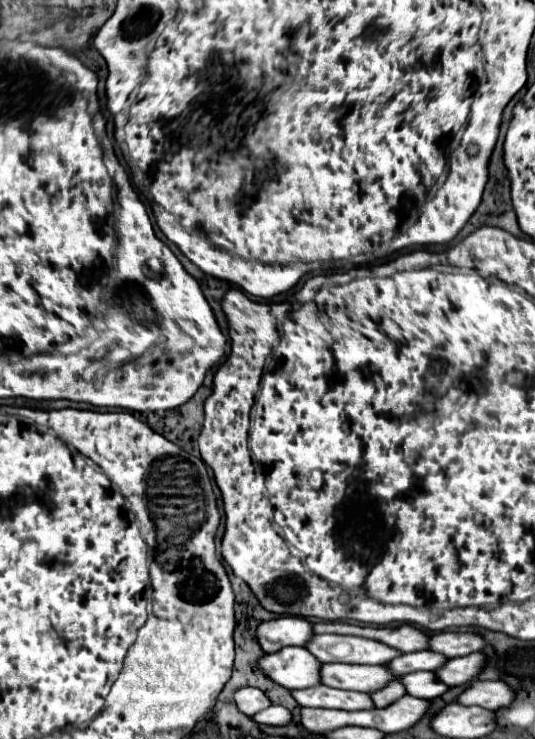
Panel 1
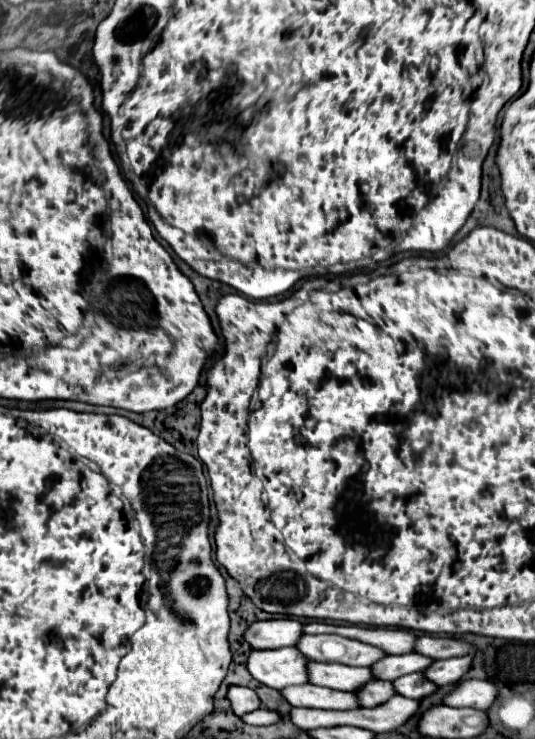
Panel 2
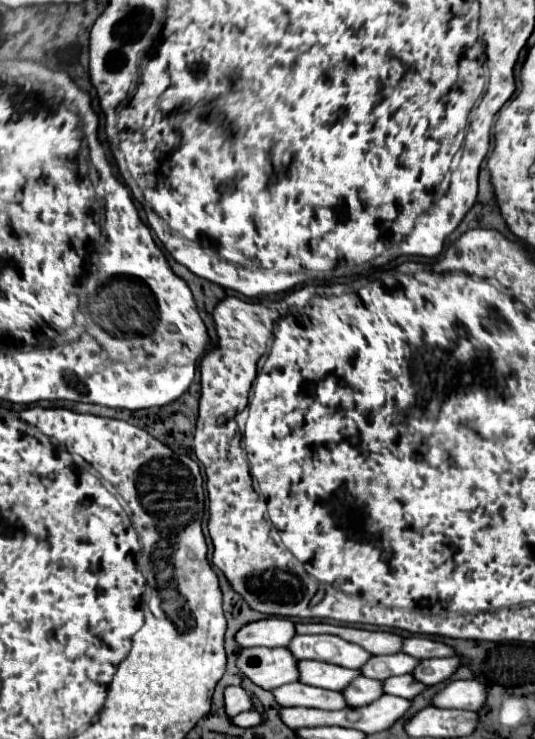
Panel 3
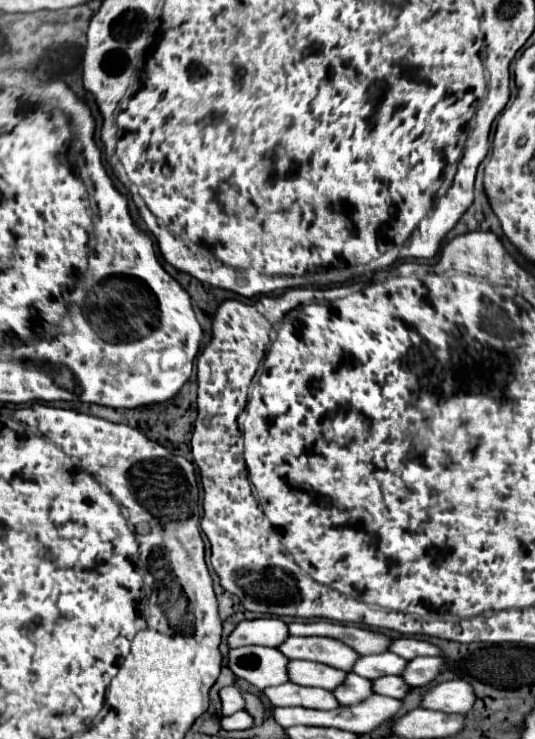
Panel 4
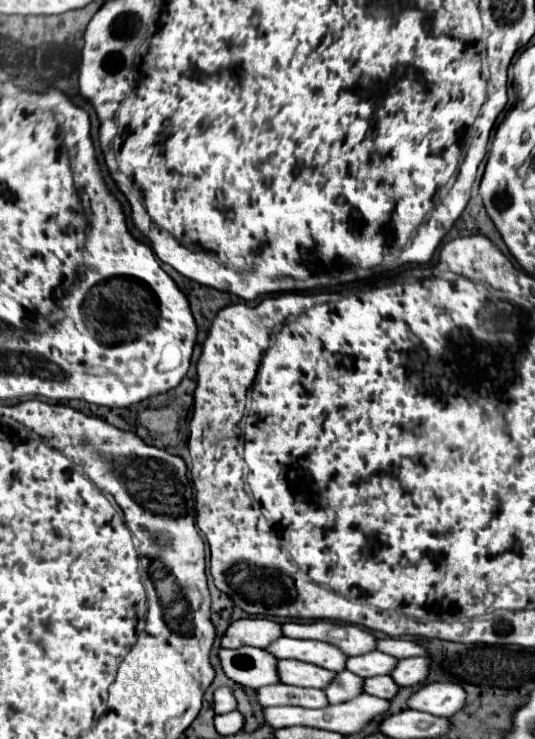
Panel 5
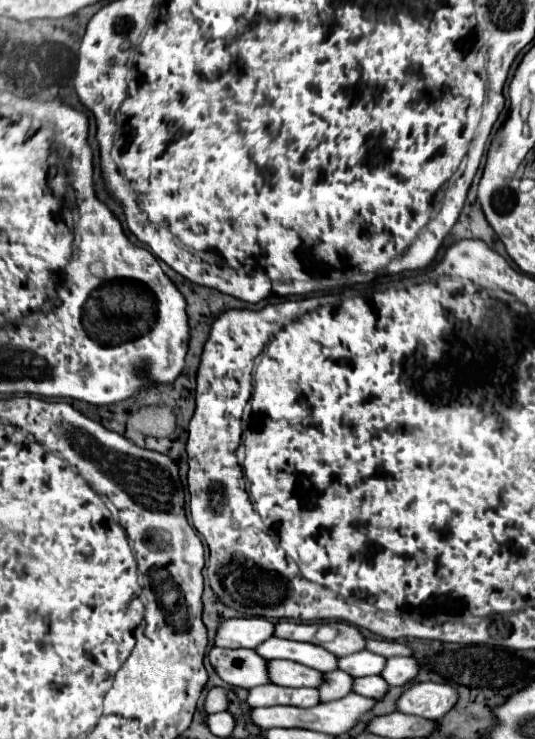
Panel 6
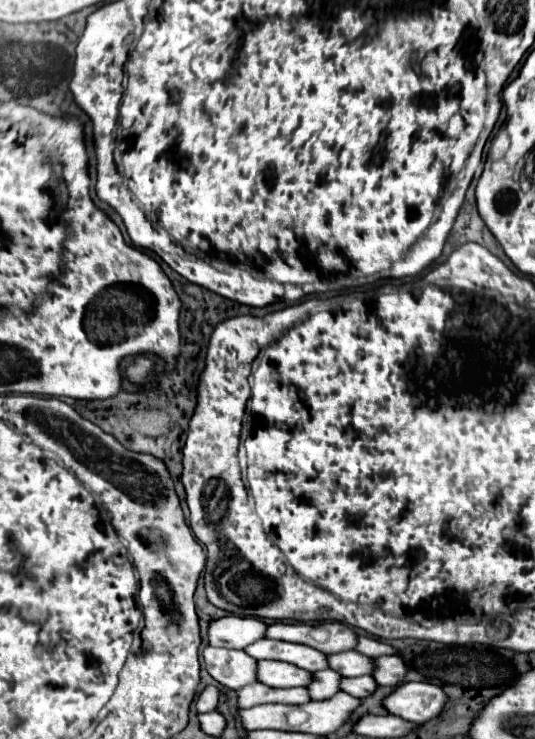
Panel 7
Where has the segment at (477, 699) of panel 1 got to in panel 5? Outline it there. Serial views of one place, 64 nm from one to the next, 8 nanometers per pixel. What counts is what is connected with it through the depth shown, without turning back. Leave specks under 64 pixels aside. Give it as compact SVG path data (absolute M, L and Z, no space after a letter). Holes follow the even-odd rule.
M432 682L424 684L410 696L408 706L412 710L430 712L436 716L454 716L466 704L466 690L458 682ZM422 708L458 708L458 710L422 710Z

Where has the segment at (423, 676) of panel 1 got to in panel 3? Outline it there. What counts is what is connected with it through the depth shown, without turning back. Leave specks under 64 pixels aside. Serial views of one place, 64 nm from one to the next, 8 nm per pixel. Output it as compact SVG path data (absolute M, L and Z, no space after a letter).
M404 674L404 676L392 676L388 680L384 680L384 692L392 694L392 696L400 696L400 698L416 698L420 692L424 692L426 686L422 686L418 680L412 680L412 674Z

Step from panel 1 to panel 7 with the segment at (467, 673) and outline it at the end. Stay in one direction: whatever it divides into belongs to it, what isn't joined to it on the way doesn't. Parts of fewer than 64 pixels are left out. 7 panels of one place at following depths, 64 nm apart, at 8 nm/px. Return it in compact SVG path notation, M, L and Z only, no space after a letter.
M380 656L376 664L378 668L372 676L380 686L398 686L408 674L408 664L400 656Z

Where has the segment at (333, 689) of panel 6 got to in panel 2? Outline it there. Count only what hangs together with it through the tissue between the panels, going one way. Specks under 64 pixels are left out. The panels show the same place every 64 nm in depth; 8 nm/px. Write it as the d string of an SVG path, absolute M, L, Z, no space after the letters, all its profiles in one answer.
M374 680L370 684L366 684L364 688L360 688L358 692L360 696L360 704L366 708L376 708L380 704L384 704L384 700L392 698L396 694L396 690L392 688L392 682L386 680Z

